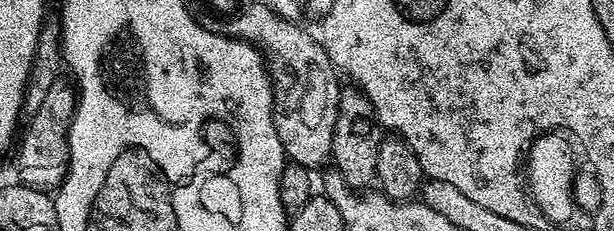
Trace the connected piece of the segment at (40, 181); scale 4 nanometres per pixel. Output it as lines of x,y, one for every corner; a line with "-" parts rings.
61,80
51,84
39,112
28,115
26,122
29,123
26,126
24,123
23,133
16,147
20,185
30,186
32,190
53,192
69,175
69,129
73,123
73,115
77,112
77,94
74,87
69,86
64,86
64,81

